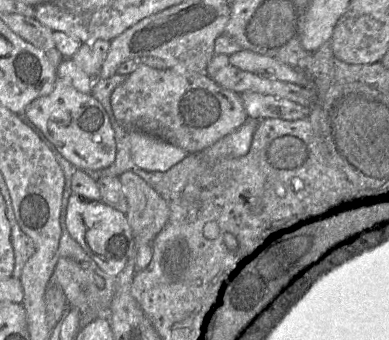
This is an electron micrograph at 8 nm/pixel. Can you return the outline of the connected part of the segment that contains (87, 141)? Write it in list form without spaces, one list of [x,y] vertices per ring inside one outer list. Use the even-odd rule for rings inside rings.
[[[58,79],[53,91],[33,100],[24,110],[27,117],[57,148],[62,156],[81,170],[109,167],[116,157],[115,134],[107,112],[92,96]]]

